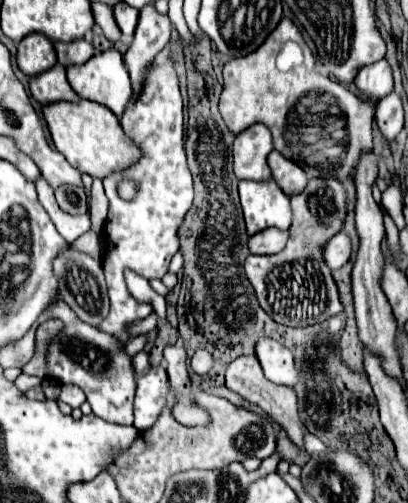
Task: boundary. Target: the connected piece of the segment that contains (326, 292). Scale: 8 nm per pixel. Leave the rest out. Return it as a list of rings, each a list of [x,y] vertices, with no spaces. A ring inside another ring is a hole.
[[[312,178],[304,192],[290,198],[294,220],[290,238],[282,252],[272,256],[248,256],[246,276],[252,282],[260,306],[278,324],[304,328],[328,320],[344,310],[332,270],[322,260],[322,246],[338,234],[346,220],[346,190],[336,178]]]

